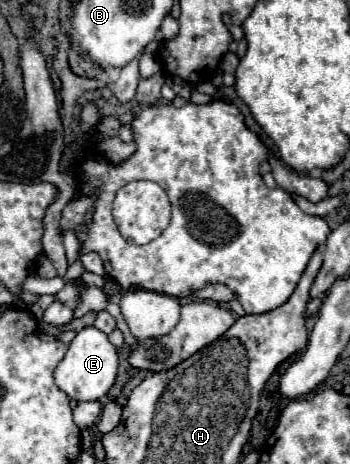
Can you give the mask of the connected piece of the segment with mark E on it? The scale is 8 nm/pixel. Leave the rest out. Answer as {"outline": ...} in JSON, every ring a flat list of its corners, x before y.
{"outline":[[88,326,76,334,76,338,70,342,66,356,60,360,60,364,54,370,54,382,56,386,66,392,68,398,76,402,90,402,100,400,108,394,116,380,118,372,118,352,116,346,110,344,108,336,104,332,98,332,98,328]]}

